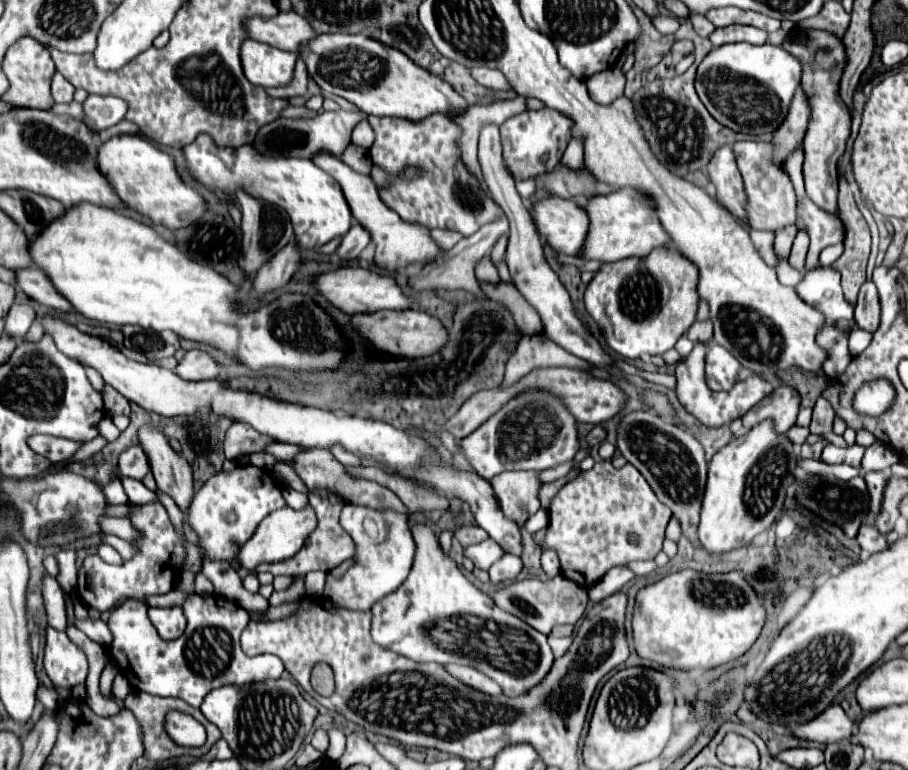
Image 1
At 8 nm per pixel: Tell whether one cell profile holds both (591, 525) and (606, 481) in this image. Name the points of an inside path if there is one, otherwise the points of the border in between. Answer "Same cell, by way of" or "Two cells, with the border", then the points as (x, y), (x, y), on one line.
Same cell, by way of (602, 506)

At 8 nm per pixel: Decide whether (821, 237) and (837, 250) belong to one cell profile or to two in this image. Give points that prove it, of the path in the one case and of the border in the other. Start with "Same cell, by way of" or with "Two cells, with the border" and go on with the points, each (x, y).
Two cells, with the border (820, 265), (818, 257), (821, 253), (821, 250), (824, 250), (827, 246), (843, 242)

